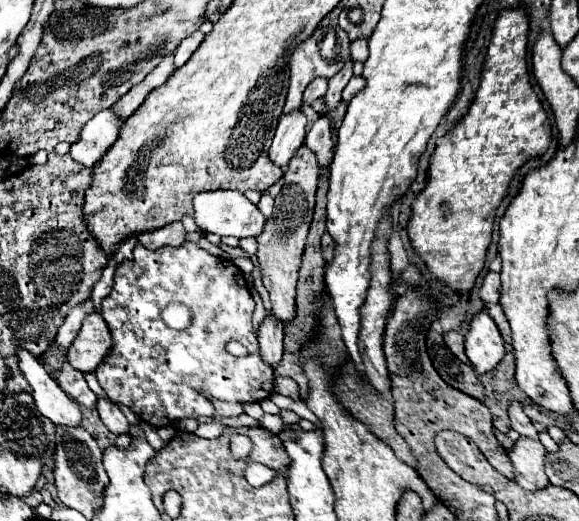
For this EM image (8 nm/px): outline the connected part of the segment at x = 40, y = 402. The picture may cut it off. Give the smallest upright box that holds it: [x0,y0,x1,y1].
[18,350,82,426]

